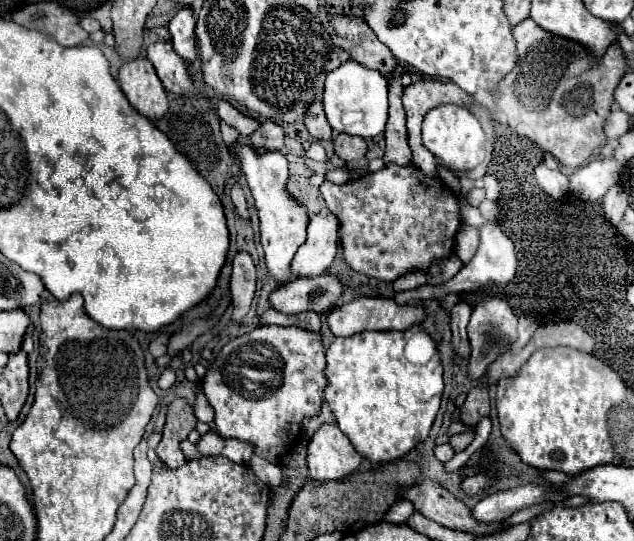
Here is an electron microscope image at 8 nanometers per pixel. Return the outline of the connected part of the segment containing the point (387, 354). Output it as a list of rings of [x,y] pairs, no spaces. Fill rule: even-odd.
[[[417,326],[407,332],[359,332],[353,338],[335,338],[327,348],[327,378],[325,402],[337,418],[337,426],[349,436],[355,450],[373,464],[393,462],[425,440],[443,394],[443,368],[437,344]]]

